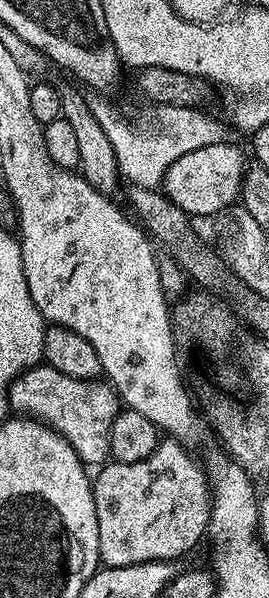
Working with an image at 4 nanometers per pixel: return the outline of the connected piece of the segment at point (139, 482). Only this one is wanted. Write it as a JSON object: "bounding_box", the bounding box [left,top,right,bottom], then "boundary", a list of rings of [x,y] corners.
{"bounding_box":[92,437,211,567],"boundary":[[[165,437],[157,444],[157,450],[153,451],[143,461],[134,463],[118,463],[109,461],[100,468],[101,471],[92,480],[93,500],[95,501],[95,513],[99,521],[99,553],[101,554],[101,563],[106,567],[126,567],[127,565],[139,565],[140,563],[150,563],[151,561],[180,560],[180,555],[185,555],[201,538],[206,538],[209,529],[209,509],[211,506],[211,488],[209,486],[209,477],[204,466],[201,467],[188,455],[186,444],[177,442],[172,437]]]}

